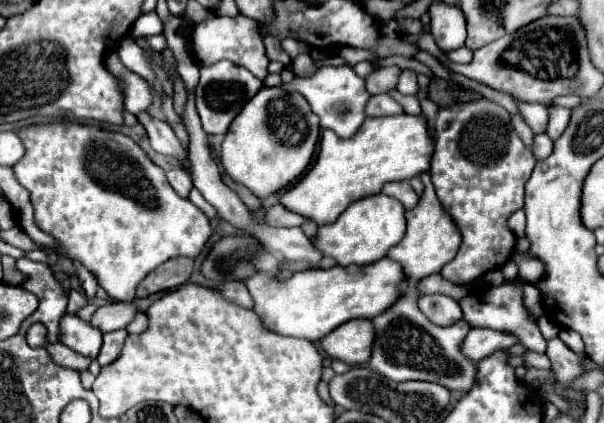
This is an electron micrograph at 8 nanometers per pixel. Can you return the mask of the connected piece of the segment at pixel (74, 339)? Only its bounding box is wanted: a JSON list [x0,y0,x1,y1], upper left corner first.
[59,313,102,359]

